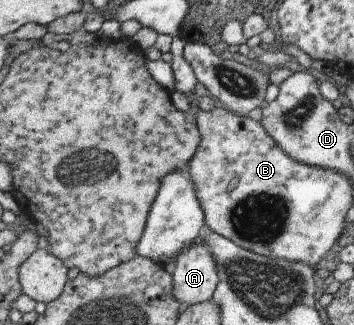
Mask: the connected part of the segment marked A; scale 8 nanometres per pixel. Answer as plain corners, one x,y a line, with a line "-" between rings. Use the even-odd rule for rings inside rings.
201,238
195,241
189,251
177,256
170,273
173,278
171,295
180,304
192,307
213,298
219,279
217,266

